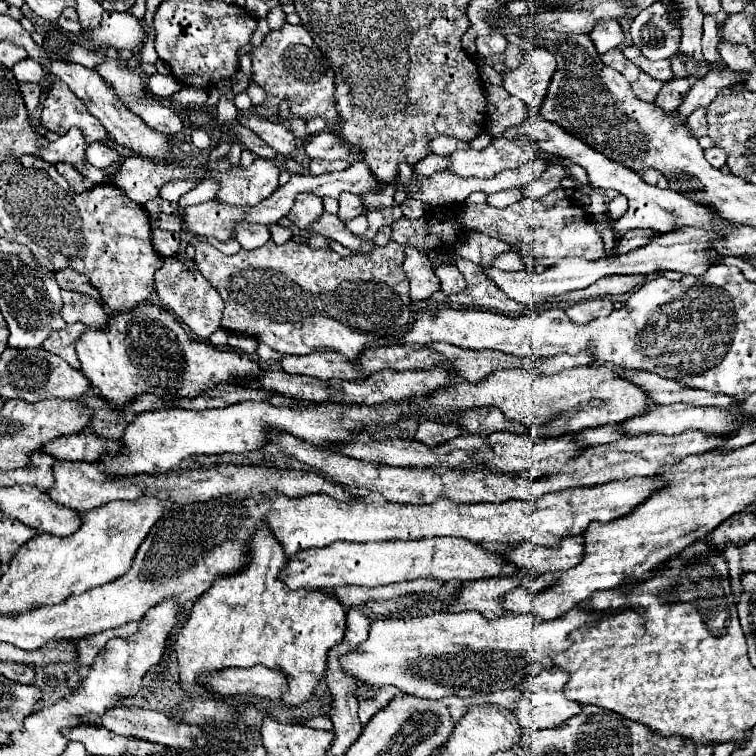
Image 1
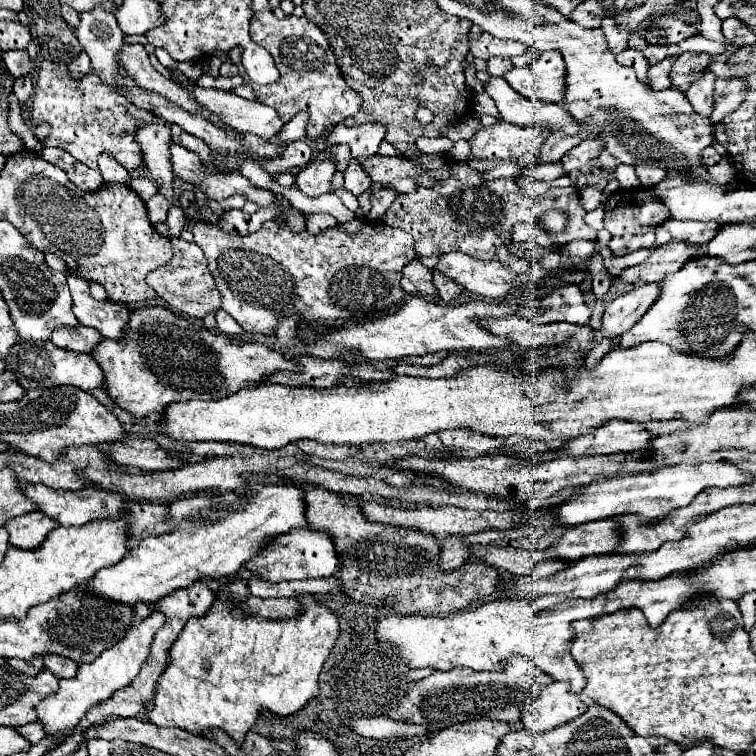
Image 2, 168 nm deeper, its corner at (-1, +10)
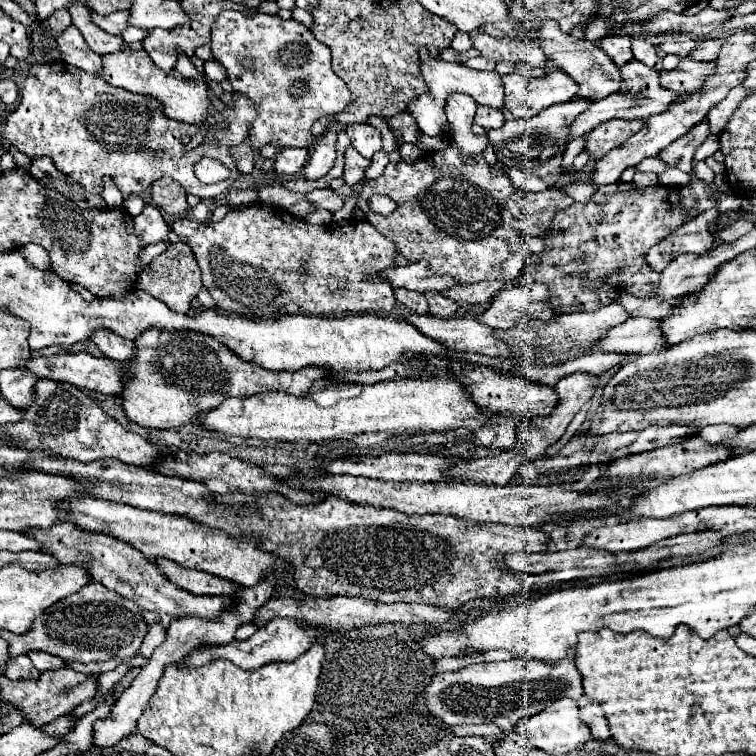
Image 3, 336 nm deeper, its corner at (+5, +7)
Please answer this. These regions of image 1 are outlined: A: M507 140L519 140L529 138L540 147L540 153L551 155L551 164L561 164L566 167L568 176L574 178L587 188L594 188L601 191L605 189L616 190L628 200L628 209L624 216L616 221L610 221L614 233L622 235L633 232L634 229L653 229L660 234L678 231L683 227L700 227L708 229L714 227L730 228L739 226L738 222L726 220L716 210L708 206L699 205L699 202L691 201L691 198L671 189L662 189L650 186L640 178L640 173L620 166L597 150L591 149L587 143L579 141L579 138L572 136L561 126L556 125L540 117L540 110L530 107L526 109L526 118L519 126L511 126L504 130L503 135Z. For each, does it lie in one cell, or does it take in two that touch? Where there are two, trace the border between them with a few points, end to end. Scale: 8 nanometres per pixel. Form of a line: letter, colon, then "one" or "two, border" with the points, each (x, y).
A: two, border (552, 157), (568, 157), (580, 165), (586, 173), (587, 186)

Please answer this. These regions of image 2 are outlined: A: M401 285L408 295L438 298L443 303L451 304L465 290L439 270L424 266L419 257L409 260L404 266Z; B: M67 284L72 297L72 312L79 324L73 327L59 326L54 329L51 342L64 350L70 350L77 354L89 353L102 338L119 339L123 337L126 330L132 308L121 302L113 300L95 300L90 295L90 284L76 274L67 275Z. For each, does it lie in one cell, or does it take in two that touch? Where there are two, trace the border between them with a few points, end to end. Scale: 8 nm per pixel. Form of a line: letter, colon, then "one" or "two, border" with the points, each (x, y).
A: two, border (432, 269), (432, 281), (438, 297)
B: two, border (79, 324), (93, 327), (103, 337)

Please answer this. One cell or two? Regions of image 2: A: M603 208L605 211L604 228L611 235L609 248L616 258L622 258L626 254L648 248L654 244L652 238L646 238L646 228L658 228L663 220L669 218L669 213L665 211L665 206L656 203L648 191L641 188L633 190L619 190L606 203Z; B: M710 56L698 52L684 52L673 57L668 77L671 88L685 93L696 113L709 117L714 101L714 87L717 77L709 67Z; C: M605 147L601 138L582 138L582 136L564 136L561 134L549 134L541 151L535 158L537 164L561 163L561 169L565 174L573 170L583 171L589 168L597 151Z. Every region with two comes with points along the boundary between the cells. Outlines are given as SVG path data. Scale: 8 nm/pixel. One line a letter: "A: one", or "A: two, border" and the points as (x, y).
A: one
B: two, border (708, 67), (704, 66), (688, 81), (688, 85), (684, 89), (685, 92)
C: two, border (582, 138), (579, 143), (573, 145), (560, 158), (559, 162)

